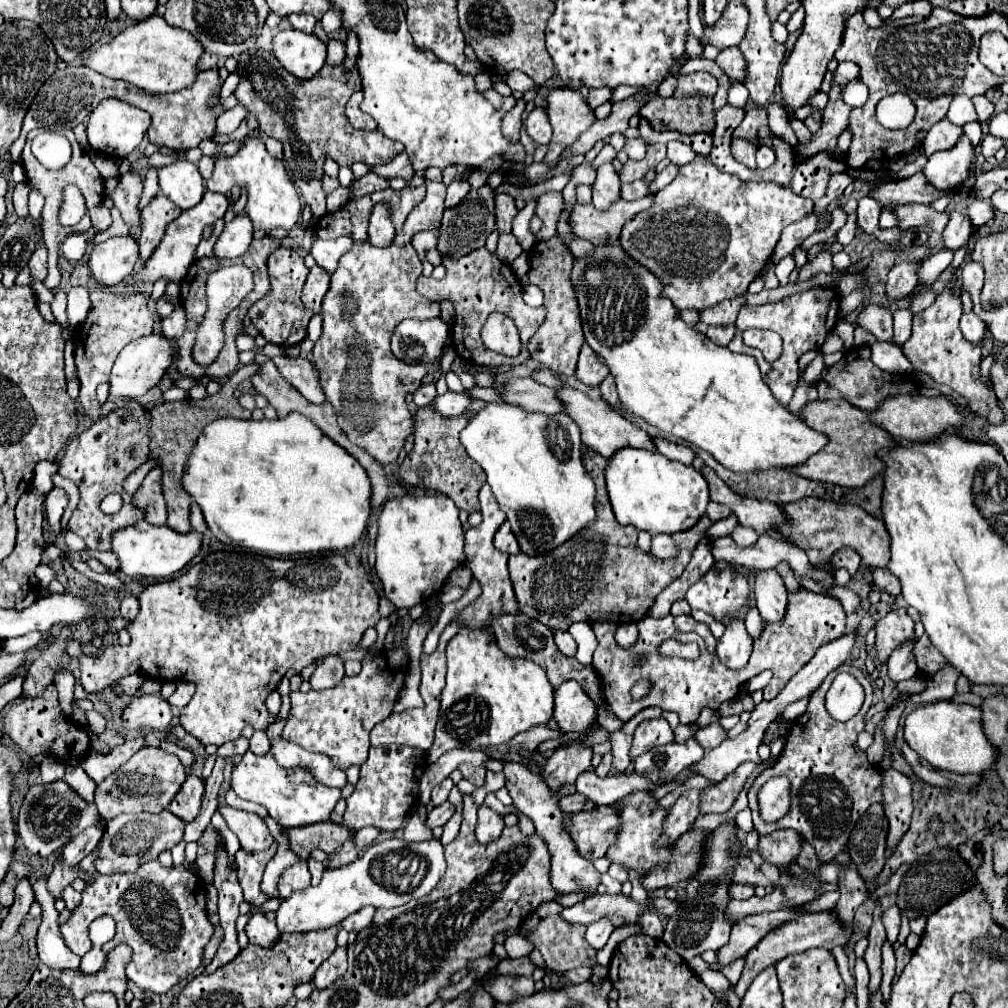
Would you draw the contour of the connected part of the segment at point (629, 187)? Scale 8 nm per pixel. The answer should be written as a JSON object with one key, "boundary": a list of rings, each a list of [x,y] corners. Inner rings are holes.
{"boundary":[[[636,180],[636,182],[630,182],[630,184],[622,184],[622,198],[624,200],[638,200],[638,198],[644,198],[648,192],[648,184],[644,180]]]}

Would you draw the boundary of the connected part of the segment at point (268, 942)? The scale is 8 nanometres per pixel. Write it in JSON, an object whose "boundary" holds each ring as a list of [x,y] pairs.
{"boundary":[[[254,914],[246,926],[246,934],[250,938],[250,944],[256,944],[260,948],[272,948],[278,938],[280,938],[280,930],[274,922],[266,920],[264,914]]]}

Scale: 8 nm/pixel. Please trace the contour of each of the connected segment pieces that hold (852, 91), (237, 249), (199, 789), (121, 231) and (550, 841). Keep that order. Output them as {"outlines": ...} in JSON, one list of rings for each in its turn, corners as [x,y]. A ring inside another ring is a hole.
{"outlines":[[[[852,80],[852,82],[844,88],[844,92],[842,92],[844,104],[848,104],[848,106],[852,106],[852,108],[862,106],[862,104],[866,102],[866,98],[868,98],[868,88],[866,88],[862,82],[858,82],[858,80]]],[[[238,214],[230,220],[216,240],[214,256],[216,258],[238,258],[242,256],[252,242],[252,222],[246,214]]],[[[188,774],[180,794],[172,800],[172,804],[168,806],[168,810],[178,816],[180,820],[184,822],[192,822],[198,812],[200,812],[200,802],[202,802],[202,794],[204,794],[204,782],[194,776],[194,774]]],[[[112,208],[112,218],[114,218],[112,226],[110,226],[108,230],[104,230],[104,232],[98,232],[98,234],[94,236],[94,240],[92,240],[92,246],[100,244],[100,242],[104,242],[104,240],[108,240],[108,238],[126,236],[126,234],[128,234],[128,226],[124,226],[124,220],[122,220],[120,214],[116,212],[116,208]]],[[[504,760],[504,776],[506,776],[506,790],[514,800],[514,808],[534,822],[536,834],[548,846],[548,852],[552,858],[552,874],[550,874],[552,886],[556,886],[556,890],[560,890],[564,894],[570,894],[574,890],[588,890],[590,894],[596,894],[596,888],[600,884],[600,874],[596,872],[592,862],[580,858],[574,840],[570,838],[568,830],[564,828],[564,822],[562,822],[564,814],[558,806],[558,796],[552,794],[546,780],[542,776],[532,774],[524,764],[512,762],[512,760]]]]}

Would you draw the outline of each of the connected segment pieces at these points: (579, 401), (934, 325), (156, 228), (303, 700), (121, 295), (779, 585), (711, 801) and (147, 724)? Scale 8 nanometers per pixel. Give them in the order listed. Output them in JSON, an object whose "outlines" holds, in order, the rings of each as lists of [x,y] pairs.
{"outlines":[[[[562,386],[556,390],[556,398],[564,404],[564,410],[566,414],[580,426],[580,432],[582,432],[582,444],[586,444],[588,448],[600,452],[604,458],[612,456],[612,452],[624,448],[624,446],[632,446],[632,448],[650,448],[654,450],[652,446],[652,440],[650,440],[650,446],[648,446],[648,434],[634,426],[632,422],[628,422],[624,416],[620,416],[618,412],[610,410],[602,400],[592,400],[588,398],[584,392],[580,390],[574,390],[570,386]]],[[[944,290],[940,296],[936,296],[932,306],[922,310],[920,314],[914,314],[912,336],[906,344],[902,344],[902,352],[912,362],[914,370],[926,372],[936,382],[946,384],[952,390],[956,390],[960,396],[964,396],[968,402],[968,408],[974,414],[986,418],[990,424],[1002,424],[1006,418],[1004,418],[1004,412],[998,408],[996,394],[980,378],[980,360],[982,360],[980,346],[964,340],[958,328],[960,316],[962,316],[960,296],[952,290]]],[[[158,192],[150,204],[146,208],[142,208],[142,218],[144,218],[144,230],[140,234],[140,260],[144,262],[144,258],[148,258],[148,254],[152,254],[152,250],[158,246],[158,242],[162,240],[166,226],[170,222],[174,222],[180,216],[180,208],[168,200],[162,192]]],[[[400,648],[366,656],[362,660],[362,672],[356,676],[344,676],[332,690],[290,692],[292,714],[286,720],[282,738],[302,746],[308,752],[326,754],[334,766],[346,770],[352,764],[362,764],[368,758],[370,730],[392,714],[392,706],[404,686],[408,672],[408,656]]],[[[94,288],[90,292],[92,308],[82,324],[76,326],[72,334],[74,342],[74,358],[76,358],[76,374],[80,380],[80,404],[92,420],[100,418],[100,404],[96,400],[96,386],[100,382],[108,382],[108,374],[112,370],[114,360],[118,358],[120,350],[136,338],[152,334],[154,326],[154,312],[148,308],[148,296],[140,292],[114,292],[114,290],[100,290]]],[[[774,568],[758,570],[754,574],[754,600],[760,616],[768,622],[778,622],[788,604],[788,592]]],[[[744,762],[724,782],[704,788],[702,794],[700,794],[700,814],[710,814],[710,812],[722,814],[722,812],[728,812],[732,808],[732,804],[736,802],[740,790],[744,788],[744,782],[746,782],[748,774],[754,768],[756,768],[756,764]]],[[[144,694],[132,700],[132,704],[124,710],[122,720],[124,728],[130,730],[162,732],[170,726],[172,710],[170,704],[160,694]]]]}

